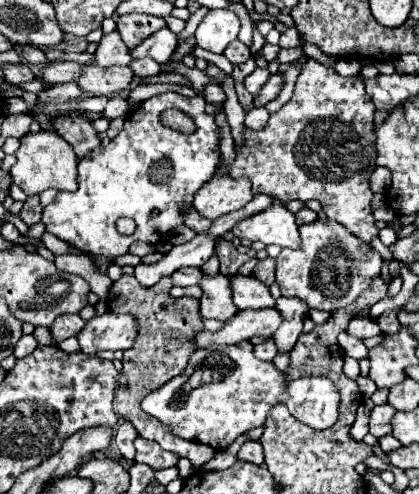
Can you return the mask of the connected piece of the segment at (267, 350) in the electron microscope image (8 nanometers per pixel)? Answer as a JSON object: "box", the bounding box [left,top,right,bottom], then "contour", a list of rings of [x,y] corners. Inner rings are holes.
{"box":[254,339,278,362],"contour":[[[273,339],[266,340],[264,344],[254,346],[254,354],[256,354],[256,358],[260,358],[260,360],[268,360],[268,362],[270,362],[270,360],[276,356],[276,352],[278,352],[278,348],[276,348]]]}

